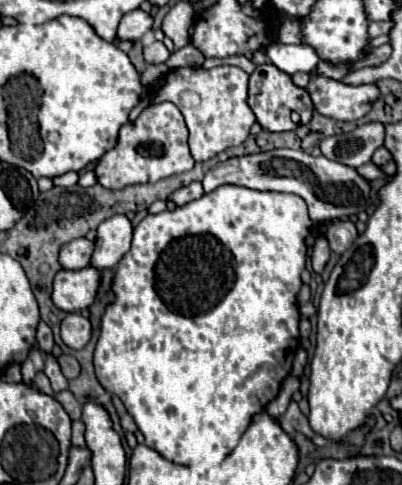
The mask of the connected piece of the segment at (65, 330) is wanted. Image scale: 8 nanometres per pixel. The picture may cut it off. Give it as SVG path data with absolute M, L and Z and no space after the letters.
M66 314L66 318L60 324L60 336L68 348L82 350L92 336L90 320L82 314Z

